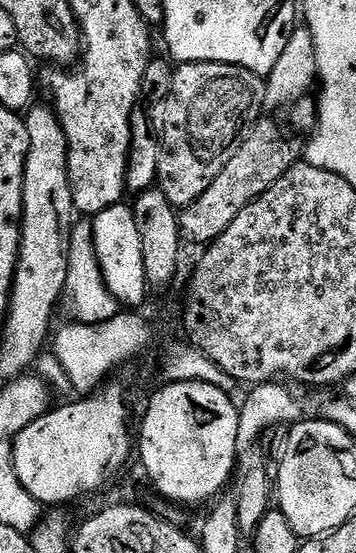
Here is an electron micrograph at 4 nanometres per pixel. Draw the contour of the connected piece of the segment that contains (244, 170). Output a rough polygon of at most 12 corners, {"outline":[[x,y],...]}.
{"outline":[[304,96],[261,116],[222,175],[179,210],[207,247],[290,167],[318,128]]}

